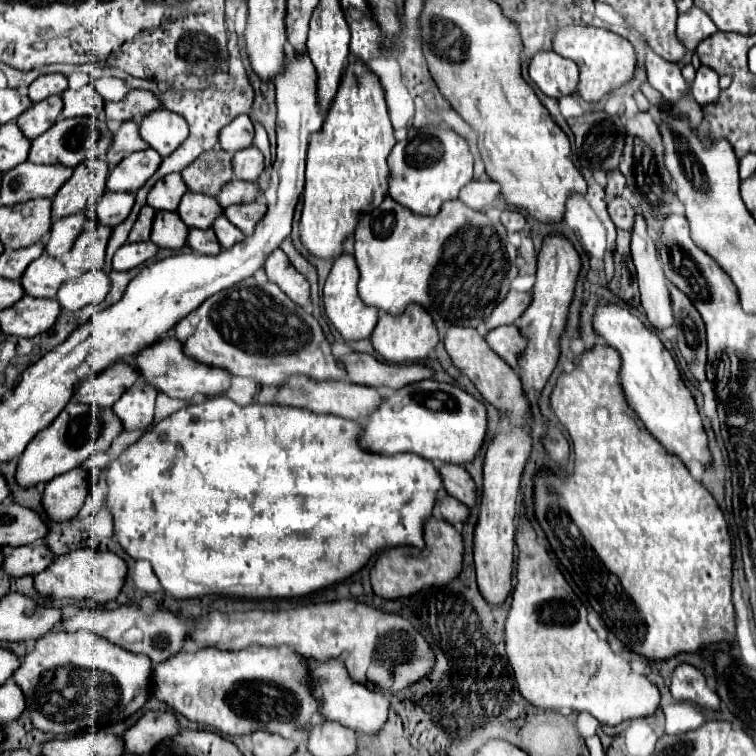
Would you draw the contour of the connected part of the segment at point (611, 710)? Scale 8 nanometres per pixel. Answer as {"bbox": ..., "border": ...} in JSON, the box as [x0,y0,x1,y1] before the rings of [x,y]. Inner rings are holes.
{"bbox":[504,518,660,726],"border":[[[526,518],[520,520],[520,528],[516,534],[520,556],[518,556],[516,586],[512,592],[512,604],[504,624],[504,644],[506,656],[514,670],[514,678],[520,694],[532,706],[542,710],[562,710],[568,708],[572,712],[588,712],[600,724],[618,726],[632,718],[650,718],[660,708],[660,690],[646,676],[634,674],[630,670],[630,662],[616,654],[606,640],[600,640],[598,634],[586,620],[586,608],[580,598],[574,594],[570,584],[564,580],[546,548],[536,542],[536,532],[528,524]]]}

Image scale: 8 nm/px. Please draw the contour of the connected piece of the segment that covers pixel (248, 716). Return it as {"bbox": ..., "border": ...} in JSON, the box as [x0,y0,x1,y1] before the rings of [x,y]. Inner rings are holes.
{"bbox":[152,646,318,738],"border":[[[250,646],[236,652],[222,652],[218,648],[182,650],[154,668],[152,684],[154,684],[152,686],[154,698],[164,702],[170,710],[180,712],[192,722],[212,726],[228,738],[250,736],[258,730],[290,738],[292,732],[300,730],[300,726],[306,724],[314,712],[318,712],[318,704],[308,688],[304,662],[288,646],[278,646],[278,648]]]}

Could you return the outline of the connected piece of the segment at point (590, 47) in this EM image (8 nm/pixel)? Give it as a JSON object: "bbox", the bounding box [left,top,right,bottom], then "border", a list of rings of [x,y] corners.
{"bbox":[552,26,636,102],"border":[[[594,26],[558,28],[558,32],[554,32],[552,36],[552,50],[578,64],[580,68],[578,96],[584,102],[598,102],[604,94],[624,86],[634,76],[636,54],[632,44],[606,28],[594,28]]]}

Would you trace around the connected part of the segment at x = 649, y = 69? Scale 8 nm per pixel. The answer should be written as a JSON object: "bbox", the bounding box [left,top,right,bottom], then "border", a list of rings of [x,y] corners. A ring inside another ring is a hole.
{"bbox":[646,44,690,102],"border":[[[646,44],[646,74],[648,74],[648,82],[668,102],[676,102],[684,92],[690,90],[690,86],[680,74],[680,66],[674,62],[666,62],[648,44]]]}

